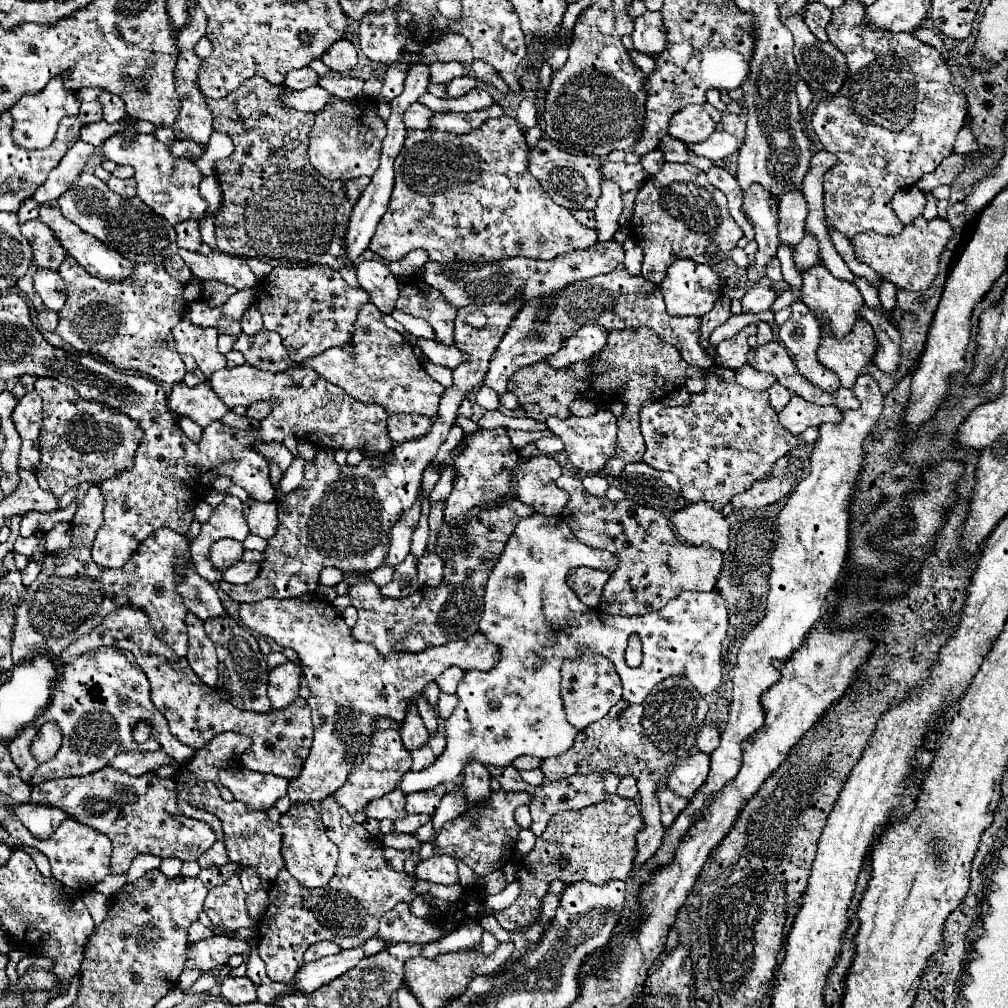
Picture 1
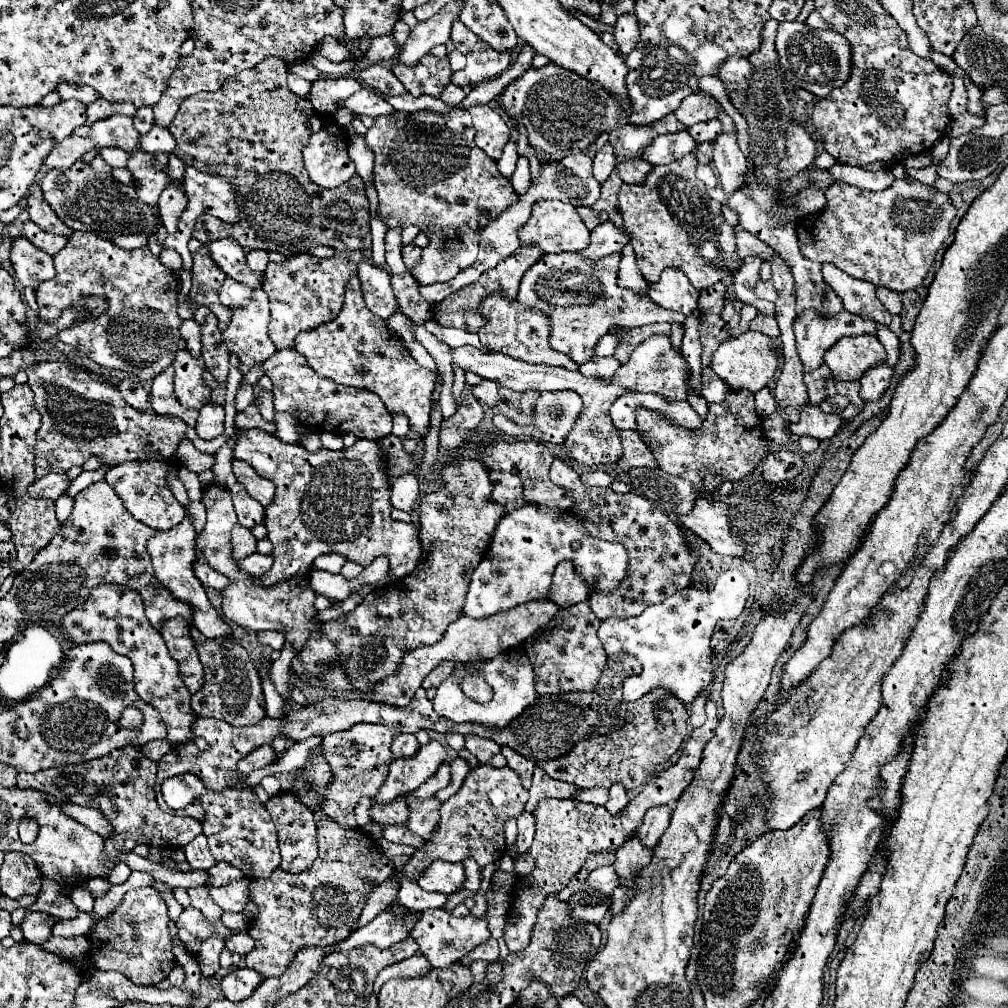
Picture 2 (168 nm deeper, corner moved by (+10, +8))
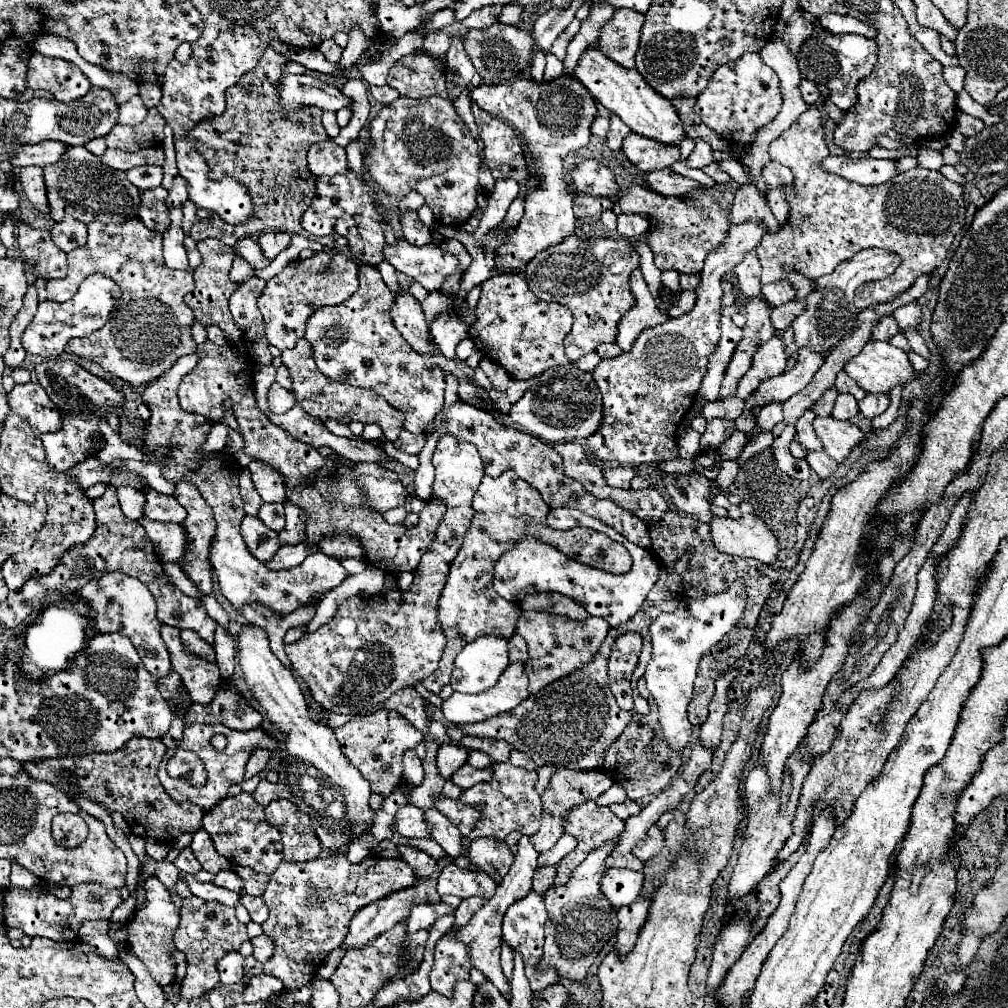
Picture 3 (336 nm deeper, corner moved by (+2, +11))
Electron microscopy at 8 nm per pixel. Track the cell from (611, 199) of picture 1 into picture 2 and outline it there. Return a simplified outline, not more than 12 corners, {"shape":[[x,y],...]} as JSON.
{"shape":[[607,143],[593,159],[593,175],[605,183],[615,167],[615,153]]}

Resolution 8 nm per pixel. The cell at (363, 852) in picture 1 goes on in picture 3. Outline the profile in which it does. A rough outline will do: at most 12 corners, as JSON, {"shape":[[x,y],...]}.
{"shape":[[339,852],[269,876],[263,972],[305,986],[353,914],[417,882]]}

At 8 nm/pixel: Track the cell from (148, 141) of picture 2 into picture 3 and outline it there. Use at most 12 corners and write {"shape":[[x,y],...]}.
{"shape":[[151,108],[139,126],[115,124],[107,148],[161,146],[167,122]]}

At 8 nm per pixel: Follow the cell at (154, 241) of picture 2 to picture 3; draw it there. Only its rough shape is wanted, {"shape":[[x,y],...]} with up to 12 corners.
{"shape":[[163,186],[141,192],[139,218],[165,234],[169,210]]}

